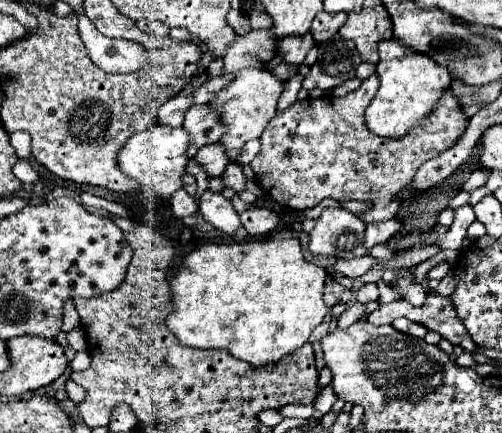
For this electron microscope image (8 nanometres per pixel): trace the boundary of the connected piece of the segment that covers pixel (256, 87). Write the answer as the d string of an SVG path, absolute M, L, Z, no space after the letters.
M246 68L238 72L238 78L228 88L216 94L216 100L210 102L210 106L214 106L224 120L224 136L220 144L226 148L226 154L230 156L230 160L238 156L244 142L252 138L260 138L262 130L266 128L266 122L270 122L270 118L274 118L276 114L276 104L284 88L286 88L286 82L276 78L270 70Z

